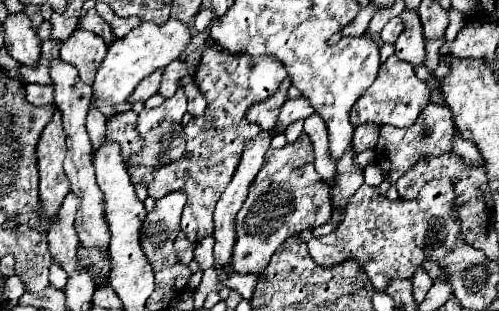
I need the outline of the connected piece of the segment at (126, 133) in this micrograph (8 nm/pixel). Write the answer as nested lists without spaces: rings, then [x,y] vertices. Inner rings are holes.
[[[134,111],[108,119],[106,127],[108,127],[106,139],[120,143],[124,159],[128,159],[134,151],[140,151],[142,137],[136,133],[136,113]]]

